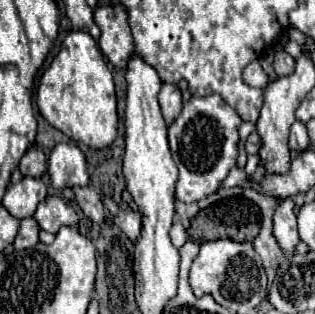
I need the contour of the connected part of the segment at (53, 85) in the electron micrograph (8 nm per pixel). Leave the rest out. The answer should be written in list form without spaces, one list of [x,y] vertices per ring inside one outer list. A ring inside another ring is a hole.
[[[69,30],[61,42],[59,54],[43,72],[37,88],[37,106],[41,116],[89,148],[105,148],[117,138],[117,100],[113,74],[97,42],[83,30]]]

